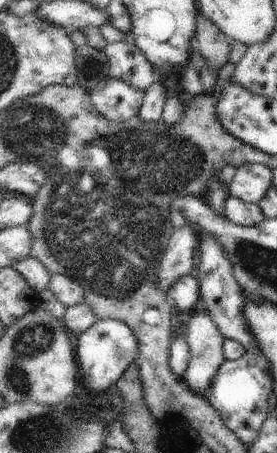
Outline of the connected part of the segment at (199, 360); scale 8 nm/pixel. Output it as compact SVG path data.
M196 309L187 327L188 367L184 381L192 393L207 396L217 369L226 359L222 349L224 336L210 315Z

